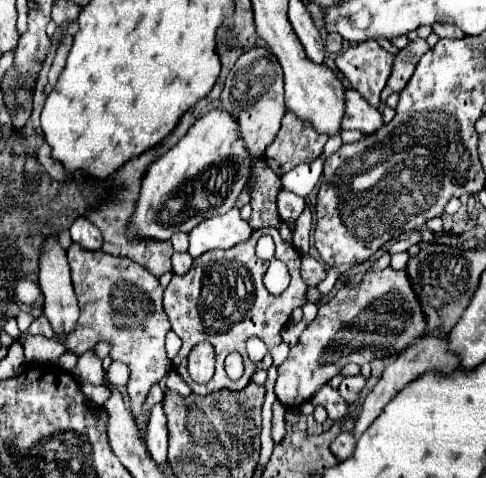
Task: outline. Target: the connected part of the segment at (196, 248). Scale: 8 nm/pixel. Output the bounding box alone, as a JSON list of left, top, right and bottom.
[189,207,251,259]

